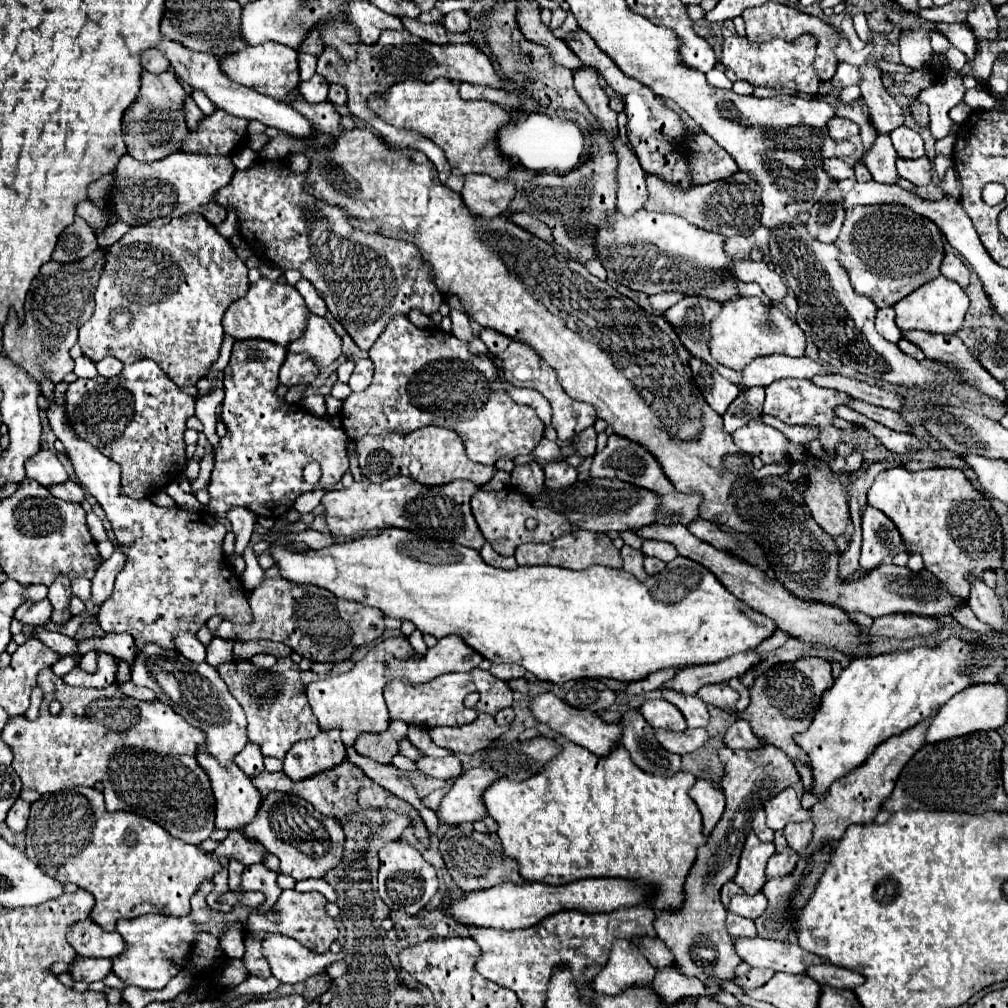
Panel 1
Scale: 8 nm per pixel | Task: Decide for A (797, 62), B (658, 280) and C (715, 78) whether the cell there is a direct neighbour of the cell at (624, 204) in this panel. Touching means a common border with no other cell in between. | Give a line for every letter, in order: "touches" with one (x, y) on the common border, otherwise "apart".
A: apart
B: touches (629, 215)
C: apart

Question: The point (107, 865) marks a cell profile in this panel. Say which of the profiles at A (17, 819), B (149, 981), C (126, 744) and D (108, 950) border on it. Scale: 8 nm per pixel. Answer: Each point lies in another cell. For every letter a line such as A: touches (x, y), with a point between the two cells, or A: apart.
A: touches (28, 818)
B: touches (165, 913)
C: touches (147, 818)
D: touches (100, 926)

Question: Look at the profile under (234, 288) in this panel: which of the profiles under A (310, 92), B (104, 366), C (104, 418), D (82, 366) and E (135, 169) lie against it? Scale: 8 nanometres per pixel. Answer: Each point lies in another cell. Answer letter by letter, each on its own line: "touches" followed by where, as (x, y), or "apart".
A: apart
B: touches (112, 356)
C: touches (158, 367)
D: touches (88, 357)
E: touches (177, 217)

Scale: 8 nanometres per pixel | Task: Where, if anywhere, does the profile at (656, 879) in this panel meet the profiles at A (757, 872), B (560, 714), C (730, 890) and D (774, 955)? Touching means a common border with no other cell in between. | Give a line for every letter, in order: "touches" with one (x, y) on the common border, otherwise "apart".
A: apart
B: touches (585, 747)
C: apart
D: apart

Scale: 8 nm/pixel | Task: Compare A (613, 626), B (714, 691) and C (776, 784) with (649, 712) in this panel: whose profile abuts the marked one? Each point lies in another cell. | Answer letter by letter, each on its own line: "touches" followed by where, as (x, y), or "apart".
A: apart
B: apart
C: apart

